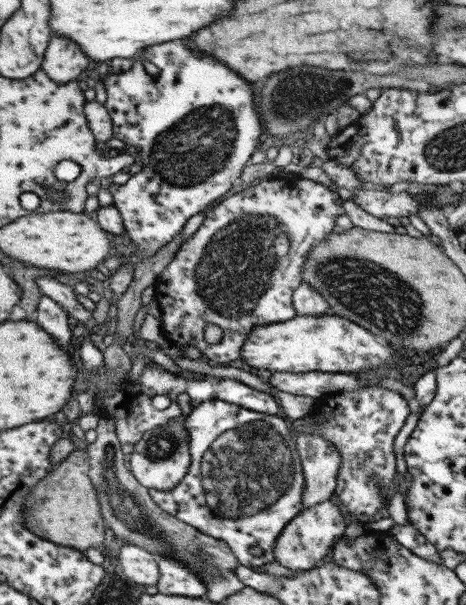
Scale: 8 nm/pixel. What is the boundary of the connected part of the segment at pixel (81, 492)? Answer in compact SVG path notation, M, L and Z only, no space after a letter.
M74 449L52 472L30 486L22 504L24 527L28 531L32 531L40 539L52 541L59 546L74 547L82 552L90 547L98 548L104 541L108 527L100 513L98 493L88 477L90 465L87 452Z

